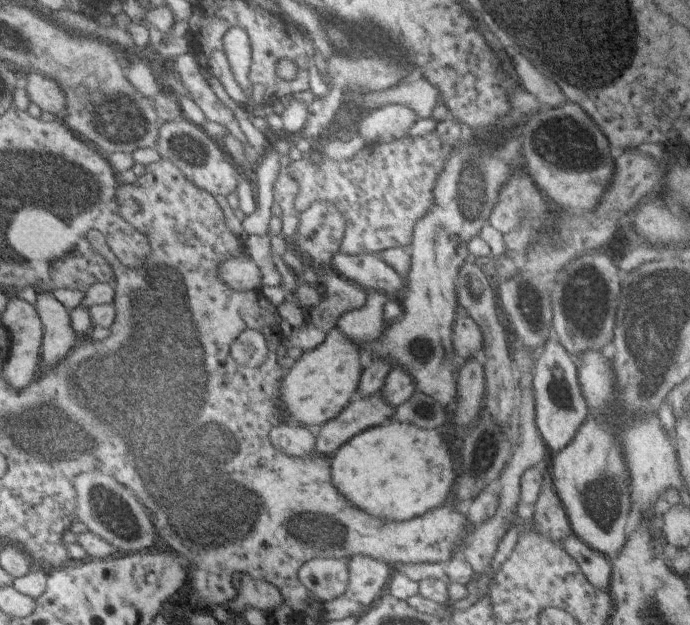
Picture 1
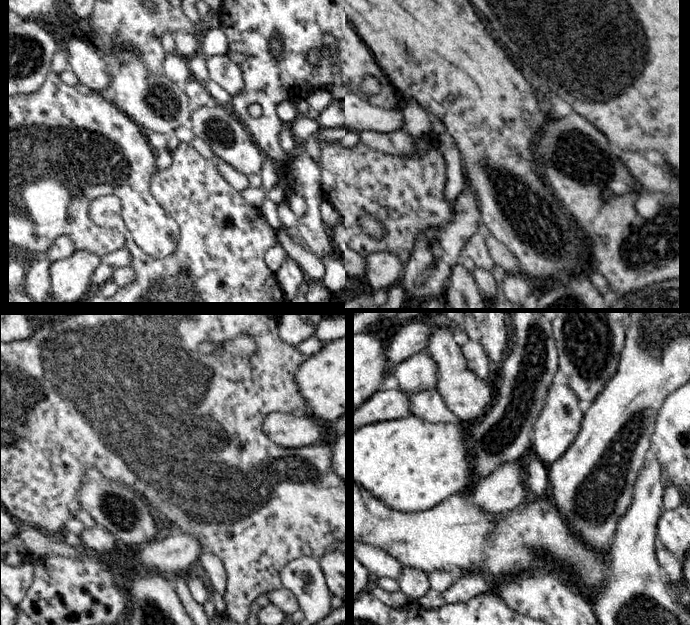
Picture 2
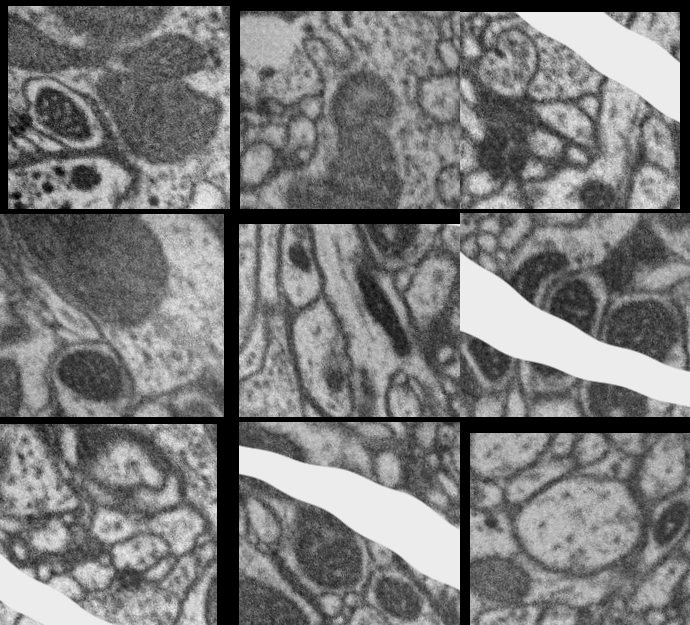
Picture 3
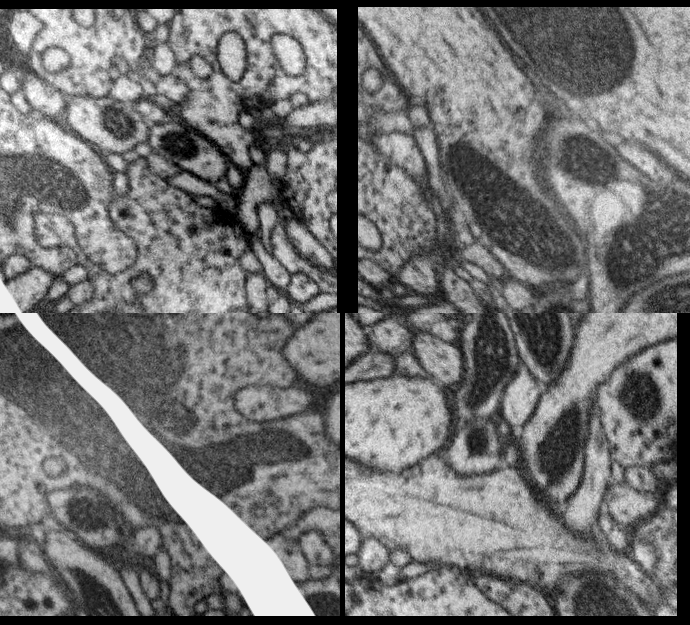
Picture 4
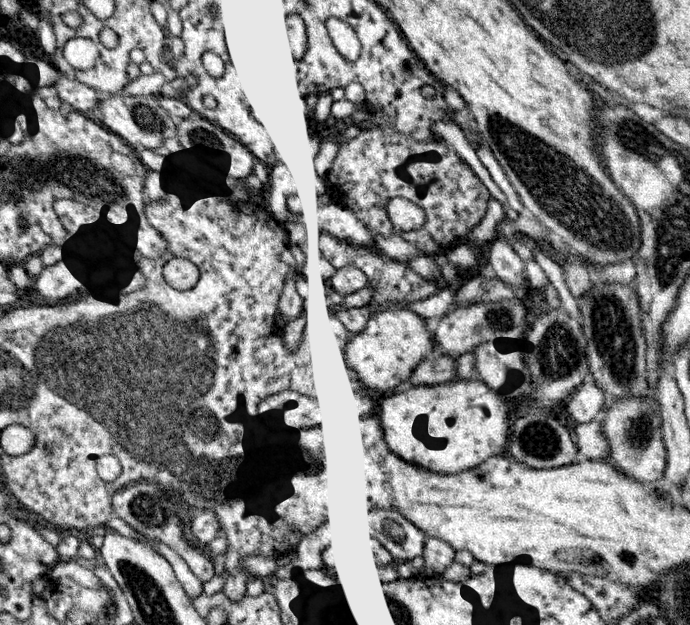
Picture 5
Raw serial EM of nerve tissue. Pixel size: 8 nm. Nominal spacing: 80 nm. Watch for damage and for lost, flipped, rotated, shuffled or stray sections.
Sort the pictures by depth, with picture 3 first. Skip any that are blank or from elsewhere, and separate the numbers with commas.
3, 1, 2, 4, 5

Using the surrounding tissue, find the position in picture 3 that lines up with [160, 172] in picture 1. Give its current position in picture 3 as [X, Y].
[374, 621]

